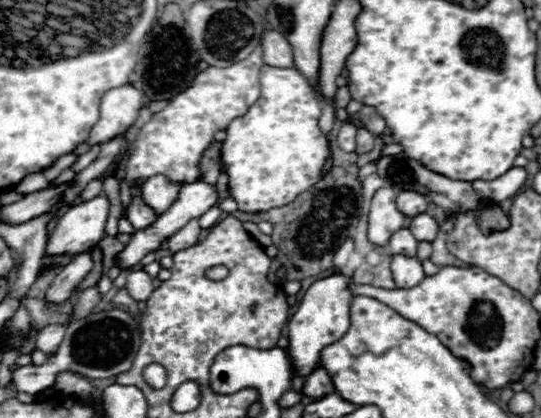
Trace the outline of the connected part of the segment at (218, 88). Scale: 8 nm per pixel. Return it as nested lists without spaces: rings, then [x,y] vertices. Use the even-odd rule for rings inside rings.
[[[261,46],[251,52],[245,60],[239,60],[227,68],[215,68],[195,76],[193,84],[175,96],[161,112],[153,114],[151,120],[137,134],[131,156],[125,162],[125,180],[131,188],[131,204],[127,208],[127,220],[135,230],[143,230],[157,220],[155,210],[143,200],[143,184],[157,174],[167,176],[175,184],[191,184],[199,180],[199,162],[203,152],[213,142],[213,136],[219,130],[225,130],[227,124],[243,114],[259,98],[259,70],[263,66]]]

